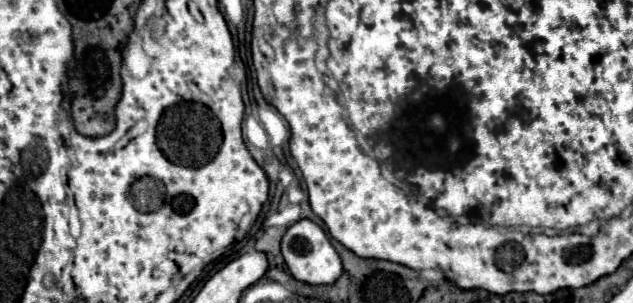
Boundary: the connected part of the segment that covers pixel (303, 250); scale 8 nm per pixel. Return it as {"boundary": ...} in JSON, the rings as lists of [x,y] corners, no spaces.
{"boundary":[[[306,218],[288,226],[286,234],[282,236],[282,256],[288,264],[290,274],[296,280],[302,280],[308,284],[334,284],[342,274],[342,260],[336,254],[334,246],[330,244],[326,232],[316,222]]]}

